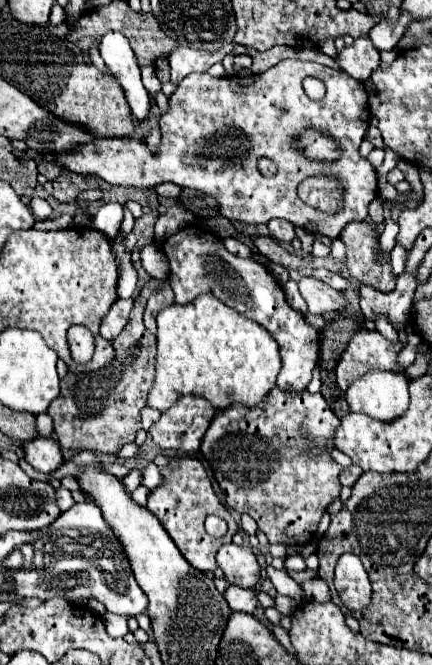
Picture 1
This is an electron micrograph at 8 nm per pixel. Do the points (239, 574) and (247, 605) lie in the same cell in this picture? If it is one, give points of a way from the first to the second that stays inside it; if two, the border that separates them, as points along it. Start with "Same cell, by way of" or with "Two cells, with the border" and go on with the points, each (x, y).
Two cells, with the border (229, 584), (237, 585), (238, 587), (248, 589), (256, 589)

